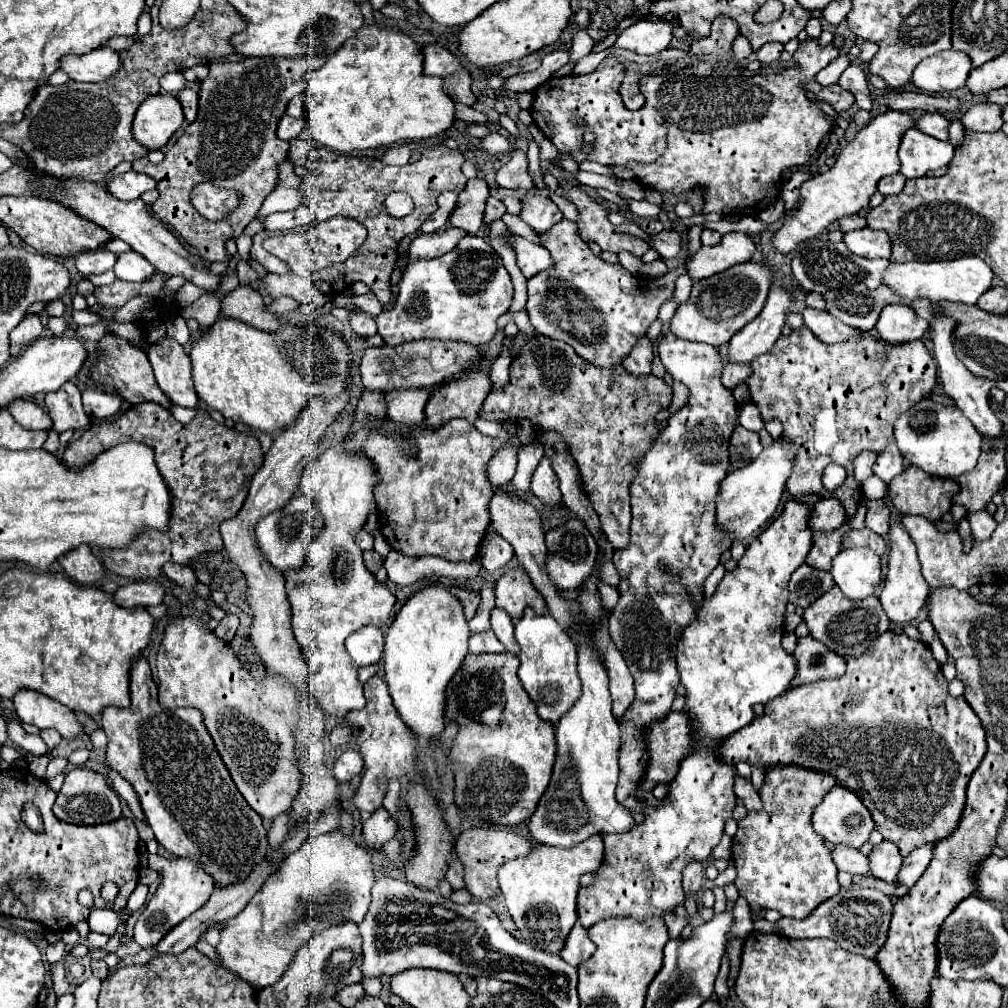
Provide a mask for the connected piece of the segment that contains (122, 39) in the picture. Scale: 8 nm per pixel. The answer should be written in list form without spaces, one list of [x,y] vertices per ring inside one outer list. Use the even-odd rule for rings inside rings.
[[[115,36],[98,49],[109,46],[111,48],[115,48],[115,50],[125,50],[125,48],[129,48],[133,42],[135,42],[135,38],[133,38],[133,36]]]

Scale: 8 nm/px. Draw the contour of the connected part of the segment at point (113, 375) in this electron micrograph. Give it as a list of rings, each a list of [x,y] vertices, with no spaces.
[[[109,332],[99,340],[99,348],[103,350],[99,364],[93,368],[91,378],[99,384],[105,384],[109,388],[113,388],[119,396],[123,396],[129,404],[143,404],[143,402],[155,402],[161,404],[163,408],[171,410],[171,400],[161,392],[161,388],[157,386],[155,378],[153,378],[153,370],[151,364],[147,360],[147,354],[135,346],[131,346],[127,340],[123,340],[121,336]]]

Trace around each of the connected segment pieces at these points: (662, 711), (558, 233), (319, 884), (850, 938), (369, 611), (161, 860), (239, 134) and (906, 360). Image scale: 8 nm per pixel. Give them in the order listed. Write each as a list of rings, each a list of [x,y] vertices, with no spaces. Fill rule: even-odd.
[[[667,332],[659,338],[657,344],[659,358],[665,370],[673,376],[673,380],[683,382],[689,388],[687,404],[669,418],[667,428],[657,436],[653,448],[641,460],[641,472],[637,480],[631,484],[631,532],[629,532],[629,546],[619,548],[613,552],[613,564],[621,574],[619,584],[619,602],[609,614],[609,634],[619,652],[623,654],[633,678],[635,678],[635,702],[627,710],[621,722],[621,750],[619,750],[619,784],[617,784],[617,802],[629,810],[641,812],[641,804],[633,794],[643,778],[647,766],[647,750],[643,728],[649,722],[663,720],[673,704],[675,688],[679,686],[679,672],[675,666],[675,646],[683,628],[693,620],[695,612],[691,606],[689,596],[701,596],[705,578],[713,572],[719,564],[721,552],[725,552],[732,545],[731,536],[727,530],[717,526],[717,512],[715,512],[715,496],[719,492],[721,482],[729,472],[729,436],[737,426],[737,410],[739,404],[733,398],[733,392],[723,386],[721,370],[723,358],[717,346],[705,346],[699,342],[689,342],[677,338],[673,332]],[[657,562],[665,562],[667,572],[659,570]]]
[[[565,218],[537,236],[541,246],[551,252],[553,268],[527,280],[529,300],[525,312],[529,314],[531,326],[539,334],[567,342],[581,358],[601,368],[621,364],[637,338],[643,336],[657,318],[661,304],[673,296],[677,276],[687,273],[684,264],[681,270],[667,272],[655,280],[633,276],[623,266],[607,264],[595,256],[579,238],[577,224]]]
[[[337,830],[307,838],[299,850],[283,860],[281,870],[261,886],[245,910],[225,922],[217,954],[239,978],[259,988],[271,986],[283,976],[297,948],[307,944],[315,932],[337,920],[363,920],[371,902],[373,880],[371,852],[351,838],[343,838]]]
[[[847,888],[821,904],[821,908],[817,908],[817,912],[811,912],[805,920],[781,918],[779,924],[781,928],[785,928],[783,936],[787,938],[831,938],[847,952],[875,958],[875,954],[887,940],[891,914],[893,904],[883,892],[873,888]]]
[[[343,446],[329,448],[315,462],[311,462],[303,472],[299,484],[301,494],[309,496],[315,504],[319,504],[319,512],[325,524],[307,548],[305,566],[299,572],[285,574],[285,588],[291,604],[291,626],[295,632],[295,640],[299,642],[311,672],[311,680],[309,680],[311,692],[319,700],[321,708],[333,718],[345,718],[347,712],[363,710],[367,706],[367,700],[363,696],[363,684],[357,678],[357,666],[353,664],[351,656],[345,650],[345,638],[365,624],[389,624],[395,608],[395,596],[383,584],[379,584],[373,578],[373,574],[365,568],[361,550],[355,544],[355,534],[363,528],[369,512],[377,510],[371,492],[375,484],[377,484],[377,474],[373,472],[373,464],[369,464],[369,460],[357,454],[349,454]]]
[[[149,854],[147,860],[148,867],[161,876],[161,884],[135,924],[135,942],[143,950],[153,950],[171,928],[181,924],[185,918],[189,918],[195,910],[199,910],[209,900],[211,892],[215,890],[215,884],[213,878],[205,874],[201,868],[197,868],[197,864],[193,864],[191,860],[166,859],[158,854]]]
[[[263,56],[263,58],[241,58],[237,62],[213,62],[209,68],[209,76],[201,82],[199,92],[199,114],[193,124],[189,124],[183,132],[183,136],[175,142],[175,146],[165,154],[165,160],[161,164],[151,164],[147,158],[135,160],[133,170],[149,174],[157,180],[159,200],[153,202],[151,210],[153,216],[159,216],[161,222],[171,224],[173,232],[201,254],[203,260],[217,262],[227,260],[225,242],[229,238],[239,238],[245,230],[245,226],[251,222],[251,218],[261,208],[265,196],[269,194],[269,184],[277,184],[277,164],[287,156],[289,144],[279,140],[275,136],[277,124],[281,116],[285,114],[287,102],[301,94],[305,90],[305,72],[315,70],[321,66],[323,58],[305,58],[305,56],[293,56],[293,58],[275,58],[275,56]],[[197,182],[213,182],[223,188],[237,188],[243,194],[243,204],[237,212],[231,212],[229,218],[223,220],[223,224],[217,226],[217,222],[209,222],[197,214],[197,210],[189,202],[189,192]]]
[[[793,330],[791,336],[781,336],[769,352],[757,356],[757,360],[751,362],[751,368],[753,376],[747,380],[747,384],[751,390],[751,400],[755,400],[761,410],[761,418],[779,420],[783,424],[783,438],[793,440],[797,446],[793,476],[787,484],[791,498],[801,498],[807,494],[817,494],[819,498],[837,498],[845,508],[845,524],[855,518],[857,506],[861,502],[861,484],[855,480],[853,460],[861,450],[881,452],[885,444],[893,442],[893,424],[897,416],[919,400],[927,398],[937,386],[935,360],[921,340],[897,344],[897,348],[885,348],[885,344],[869,340],[869,336],[861,336],[861,340],[849,340],[849,344],[825,346],[813,336],[813,332]],[[829,464],[841,464],[847,470],[847,480],[833,492],[827,492],[821,482],[823,470]]]

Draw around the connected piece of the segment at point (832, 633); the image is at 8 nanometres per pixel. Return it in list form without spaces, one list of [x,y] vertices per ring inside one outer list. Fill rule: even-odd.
[[[833,586],[821,600],[815,600],[803,614],[803,620],[809,628],[809,634],[825,644],[831,652],[849,658],[861,656],[869,650],[869,646],[889,630],[889,618],[881,608],[879,598],[869,596],[865,600],[849,600],[837,586]]]

